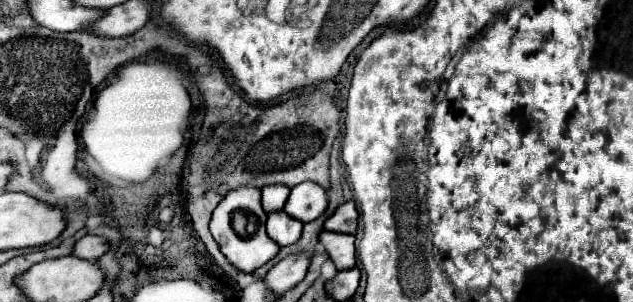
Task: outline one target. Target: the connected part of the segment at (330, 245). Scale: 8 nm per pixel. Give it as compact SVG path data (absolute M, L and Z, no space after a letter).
M323 231L319 235L319 241L339 271L355 267L355 237L353 235Z

